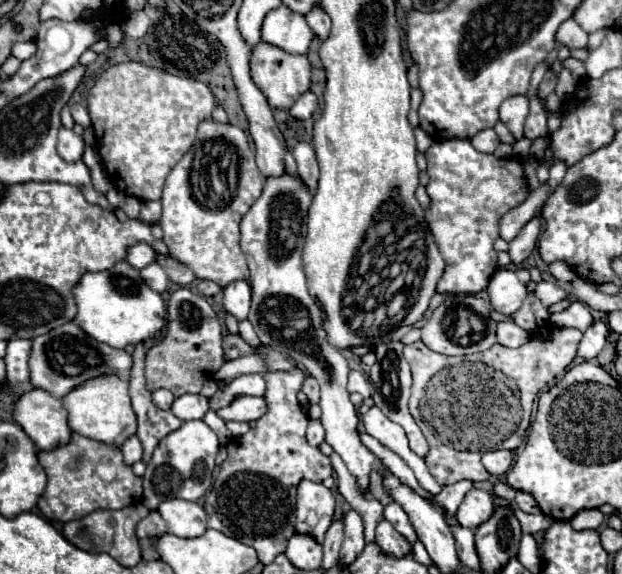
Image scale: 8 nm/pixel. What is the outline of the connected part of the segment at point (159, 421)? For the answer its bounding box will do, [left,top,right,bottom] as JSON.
[130,344,184,462]

